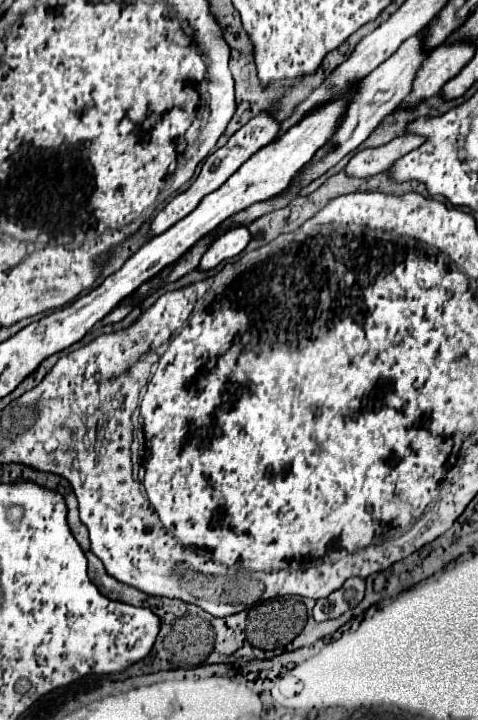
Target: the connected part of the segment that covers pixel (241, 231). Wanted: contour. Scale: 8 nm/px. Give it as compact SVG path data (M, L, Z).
M234 228L232 232L226 232L226 234L220 236L220 238L216 240L216 244L212 244L212 248L202 256L198 270L208 272L208 270L216 268L220 262L238 256L238 254L246 248L248 242L250 242L250 232L248 232L248 228Z

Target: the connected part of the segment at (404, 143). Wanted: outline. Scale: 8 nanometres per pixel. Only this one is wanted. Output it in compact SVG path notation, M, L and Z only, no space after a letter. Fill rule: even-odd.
M400 136L386 146L372 148L372 150L362 150L354 154L354 158L348 162L346 172L356 178L368 178L374 174L380 174L388 170L398 158L406 156L408 152L416 150L420 144L424 144L424 136Z

